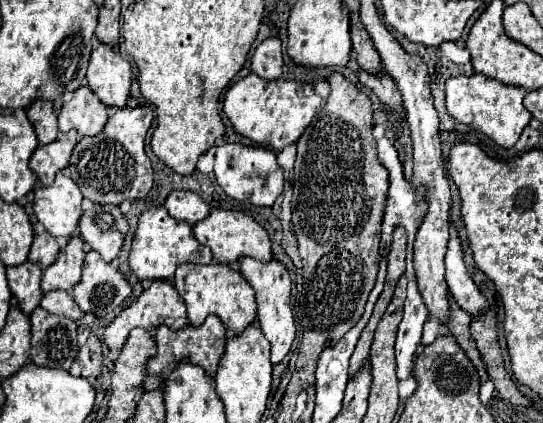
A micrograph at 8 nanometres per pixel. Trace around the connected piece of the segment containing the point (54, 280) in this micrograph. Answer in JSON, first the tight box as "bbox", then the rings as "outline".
{"bbox":[42,238,84,292],"outline":[[[70,238],[66,248],[60,250],[56,266],[44,270],[42,278],[42,292],[52,292],[52,290],[64,290],[70,292],[72,286],[76,286],[82,278],[82,262],[84,262],[84,250],[82,250],[82,238]]]}

